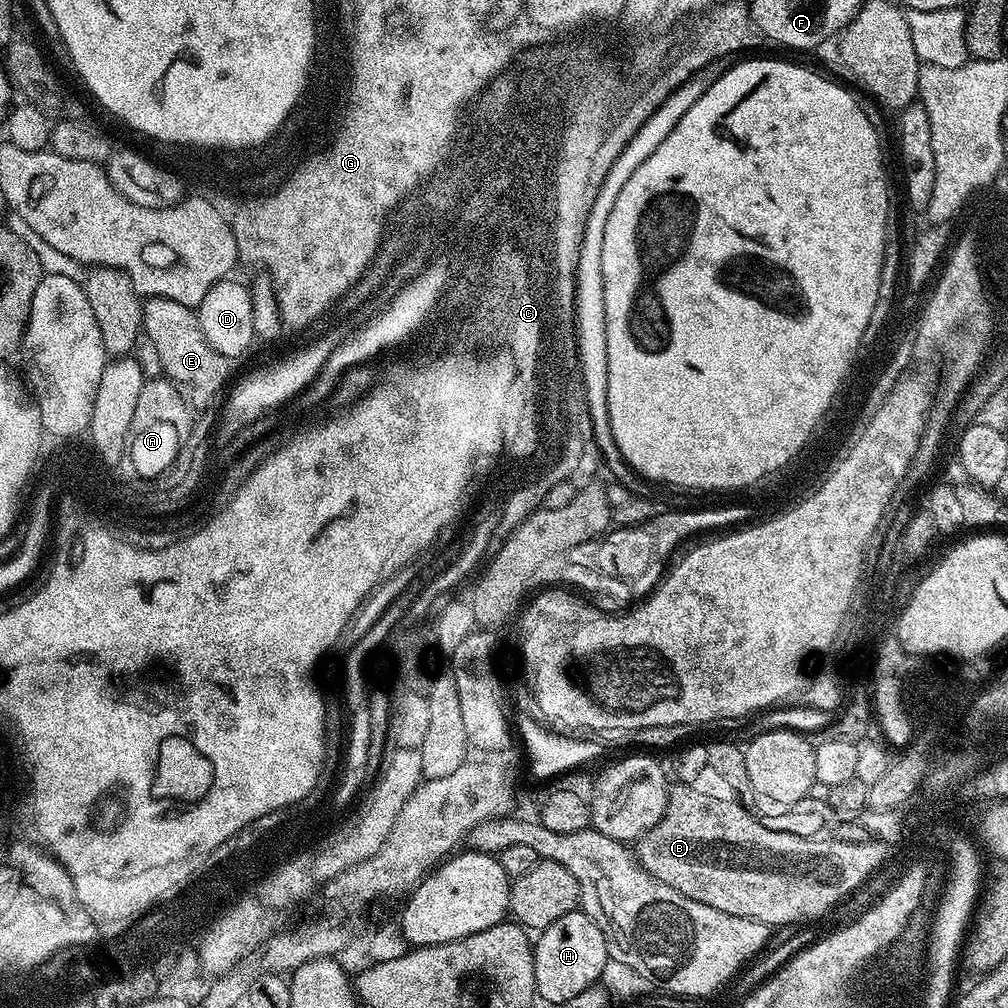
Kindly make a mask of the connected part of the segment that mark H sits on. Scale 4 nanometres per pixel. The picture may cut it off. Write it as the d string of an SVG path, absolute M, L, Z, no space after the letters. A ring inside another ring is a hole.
M582 911L562 914L558 922L546 926L537 936L540 937L535 937L532 950L536 994L549 1002L569 1001L582 990L595 985L604 967L609 967L606 938L596 923Z

